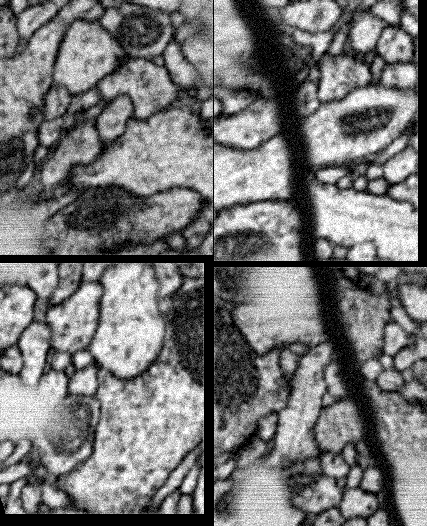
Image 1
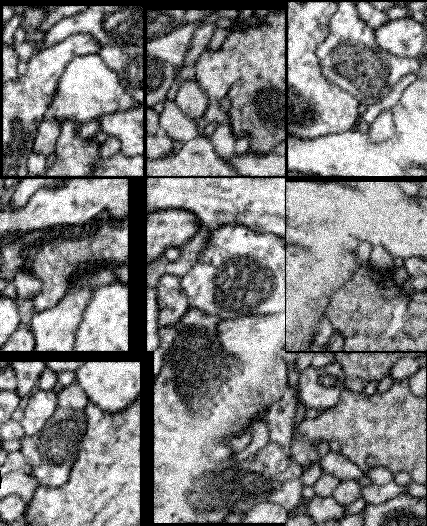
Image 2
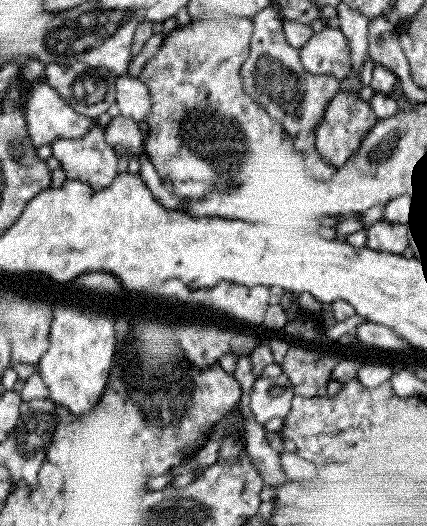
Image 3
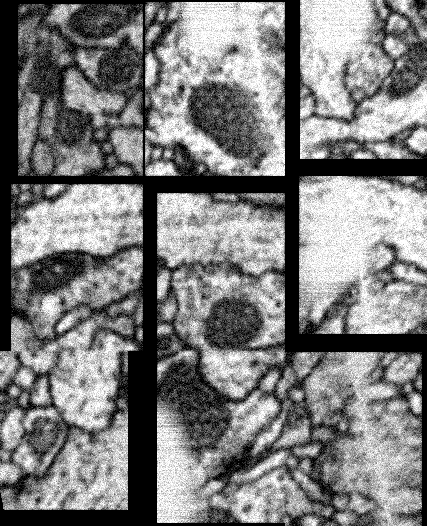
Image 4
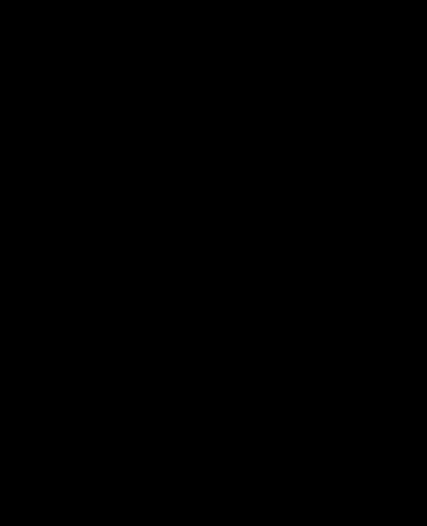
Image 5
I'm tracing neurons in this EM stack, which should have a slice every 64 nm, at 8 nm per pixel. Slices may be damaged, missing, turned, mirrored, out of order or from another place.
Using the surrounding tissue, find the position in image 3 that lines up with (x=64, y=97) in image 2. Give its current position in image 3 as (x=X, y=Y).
(x=9, y=125)

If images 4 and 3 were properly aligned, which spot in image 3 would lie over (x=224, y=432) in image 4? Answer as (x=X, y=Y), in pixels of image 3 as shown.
(x=185, y=411)

